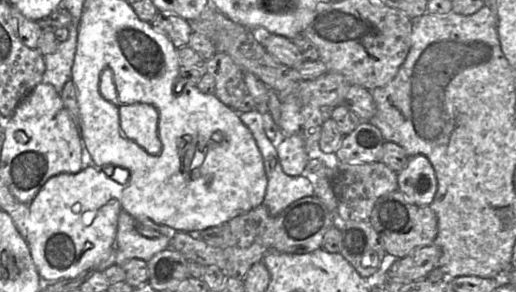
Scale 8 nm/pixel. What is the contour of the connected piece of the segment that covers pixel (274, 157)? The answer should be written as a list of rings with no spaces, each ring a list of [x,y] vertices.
[[[257,109],[236,113],[253,134],[263,157],[267,188],[262,204],[269,214],[276,216],[295,201],[315,196],[313,183],[308,178],[303,175],[292,177],[283,171],[277,149],[264,132],[263,115]]]

